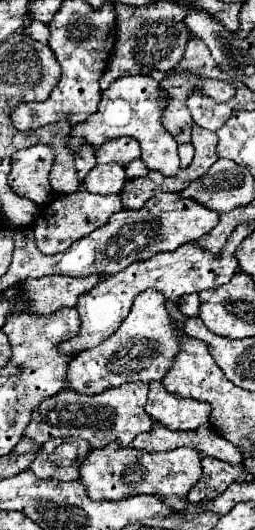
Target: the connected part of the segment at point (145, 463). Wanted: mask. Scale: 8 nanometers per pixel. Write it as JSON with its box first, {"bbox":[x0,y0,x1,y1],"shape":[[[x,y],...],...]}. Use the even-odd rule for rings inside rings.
{"bbox":[79,443,201,511],"shape":[[[109,443],[107,447],[91,449],[91,453],[81,463],[79,473],[93,501],[119,501],[125,497],[149,493],[161,497],[165,505],[171,505],[171,509],[181,511],[187,505],[189,489],[193,489],[201,477],[201,453],[189,447],[145,453],[135,451],[133,447],[121,447],[119,443]]]}

